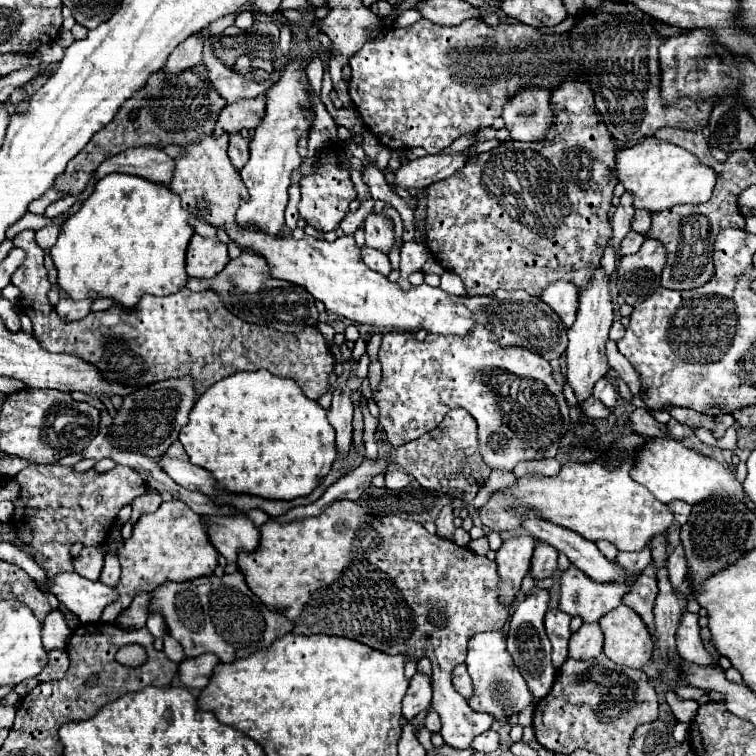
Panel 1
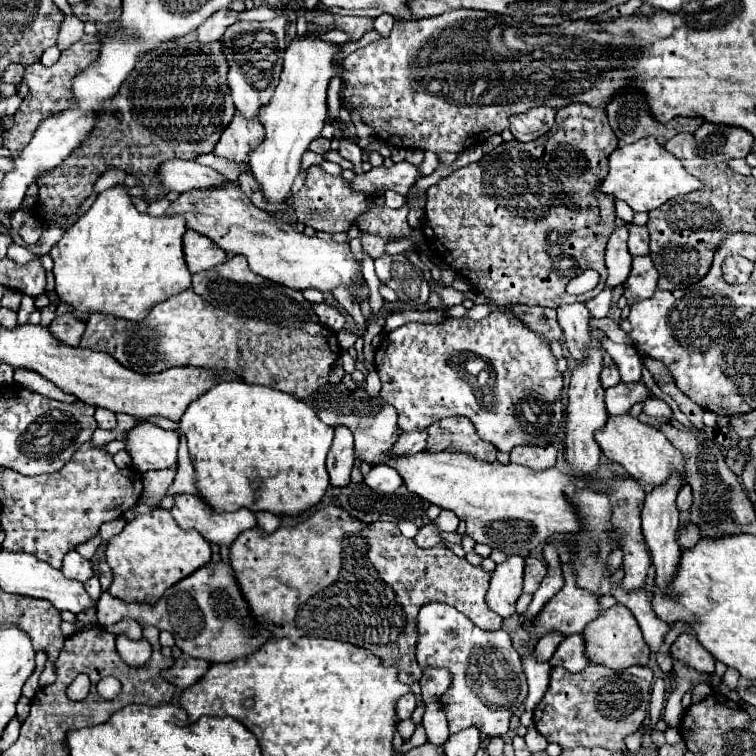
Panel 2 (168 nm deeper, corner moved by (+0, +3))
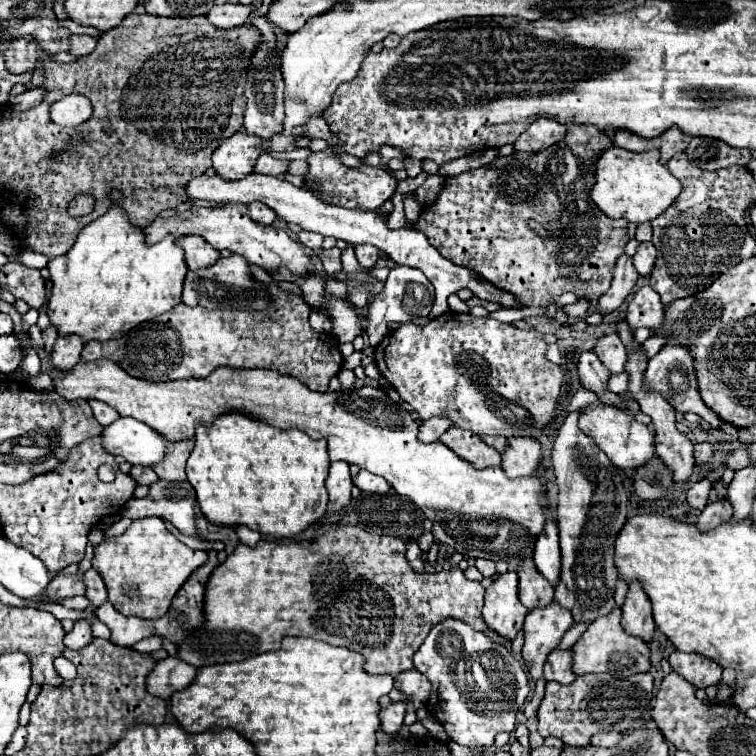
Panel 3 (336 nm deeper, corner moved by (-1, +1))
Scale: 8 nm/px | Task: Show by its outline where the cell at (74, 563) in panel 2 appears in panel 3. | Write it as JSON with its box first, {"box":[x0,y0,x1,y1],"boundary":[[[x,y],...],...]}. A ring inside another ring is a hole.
{"box":[46,571,86,601],"boundary":[[[76,571],[72,575],[56,575],[46,593],[50,595],[50,601],[58,601],[62,597],[74,597],[74,595],[84,595],[86,593],[86,585],[82,583],[82,571]]]}

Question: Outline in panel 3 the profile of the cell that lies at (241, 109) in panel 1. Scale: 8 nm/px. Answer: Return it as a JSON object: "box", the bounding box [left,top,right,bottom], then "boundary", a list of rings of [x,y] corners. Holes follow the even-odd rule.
{"box":[212,129,264,179],"boundary":[[[244,129],[226,139],[212,155],[214,169],[224,179],[240,179],[254,171],[254,163],[262,153],[264,141]]]}

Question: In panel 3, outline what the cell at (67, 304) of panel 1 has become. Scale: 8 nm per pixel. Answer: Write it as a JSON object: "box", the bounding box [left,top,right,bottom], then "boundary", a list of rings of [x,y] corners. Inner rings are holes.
{"box":[52,335,84,369],"boundary":[[[60,335],[52,347],[52,363],[58,369],[72,369],[82,353],[84,341],[76,335]]]}

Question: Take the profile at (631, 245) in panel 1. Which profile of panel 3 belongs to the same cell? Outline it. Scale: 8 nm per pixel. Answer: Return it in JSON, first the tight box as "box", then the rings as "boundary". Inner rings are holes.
{"box":[634,241,656,275],"boundary":[[[650,241],[646,243],[640,243],[636,253],[634,253],[634,267],[638,269],[640,275],[650,275],[652,271],[652,265],[654,265],[654,259],[656,259],[656,249]]]}

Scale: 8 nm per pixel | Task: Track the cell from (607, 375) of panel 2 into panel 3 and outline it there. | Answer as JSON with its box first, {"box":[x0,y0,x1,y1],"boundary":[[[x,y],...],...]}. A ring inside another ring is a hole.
{"box":[594,333,628,375],"boundary":[[[608,333],[602,339],[598,339],[594,353],[598,355],[598,359],[604,363],[604,367],[616,375],[622,373],[628,361],[628,349],[622,345],[620,337],[615,333]]]}

